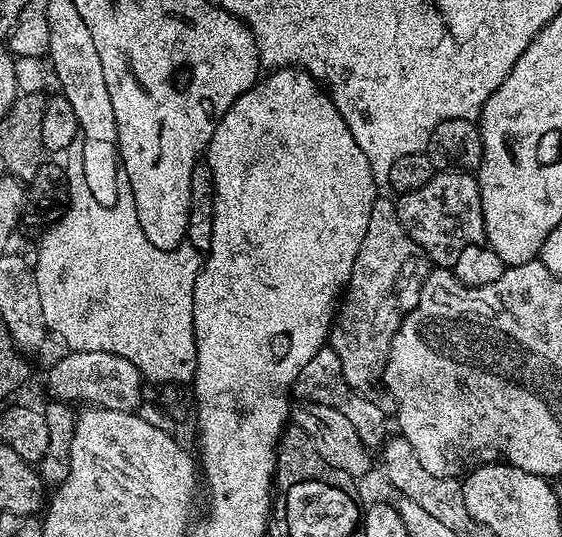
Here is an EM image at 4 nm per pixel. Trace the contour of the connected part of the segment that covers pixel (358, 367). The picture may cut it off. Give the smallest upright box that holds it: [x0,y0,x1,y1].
[327,197,430,417]

